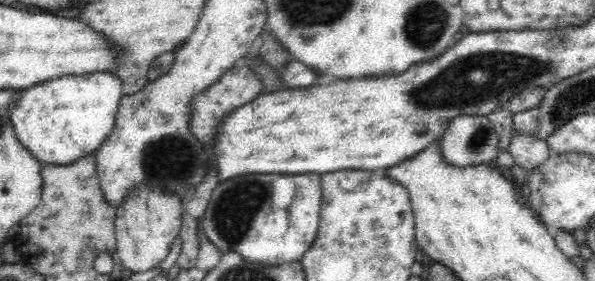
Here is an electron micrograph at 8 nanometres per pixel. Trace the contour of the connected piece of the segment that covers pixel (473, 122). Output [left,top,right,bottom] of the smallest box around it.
[440,115,498,166]

